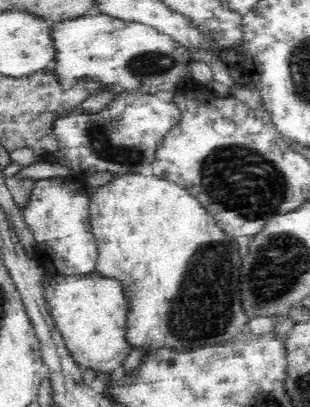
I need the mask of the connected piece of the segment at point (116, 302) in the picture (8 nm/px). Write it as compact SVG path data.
M96 272L89 275L56 274L49 276L46 294L50 312L64 334L70 354L84 367L84 381L96 386L98 373L119 372L133 349L126 326L129 317L128 297L122 281Z

